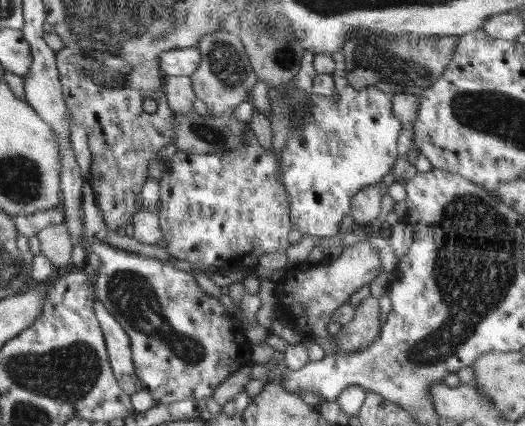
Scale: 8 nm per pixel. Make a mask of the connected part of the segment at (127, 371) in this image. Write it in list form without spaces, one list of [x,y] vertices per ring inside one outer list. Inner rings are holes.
[[[96,300],[93,303],[93,309],[105,337],[107,354],[114,377],[124,393],[131,396],[142,390],[143,385],[135,372],[130,338],[100,301]]]

